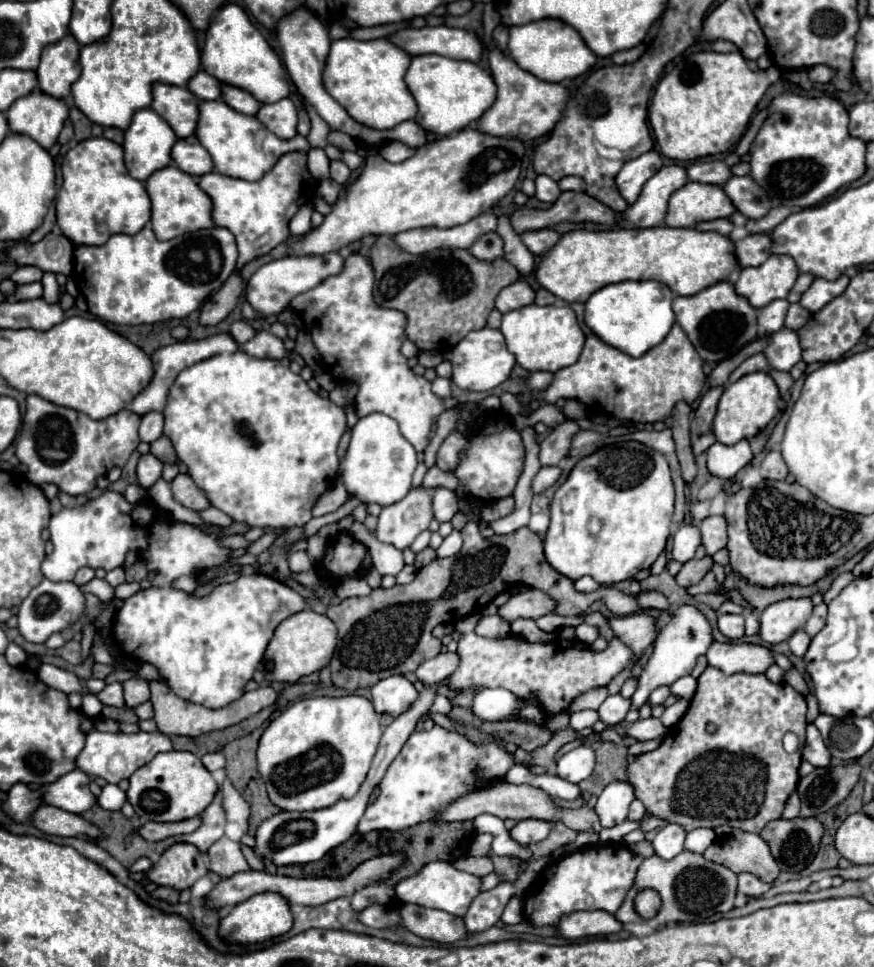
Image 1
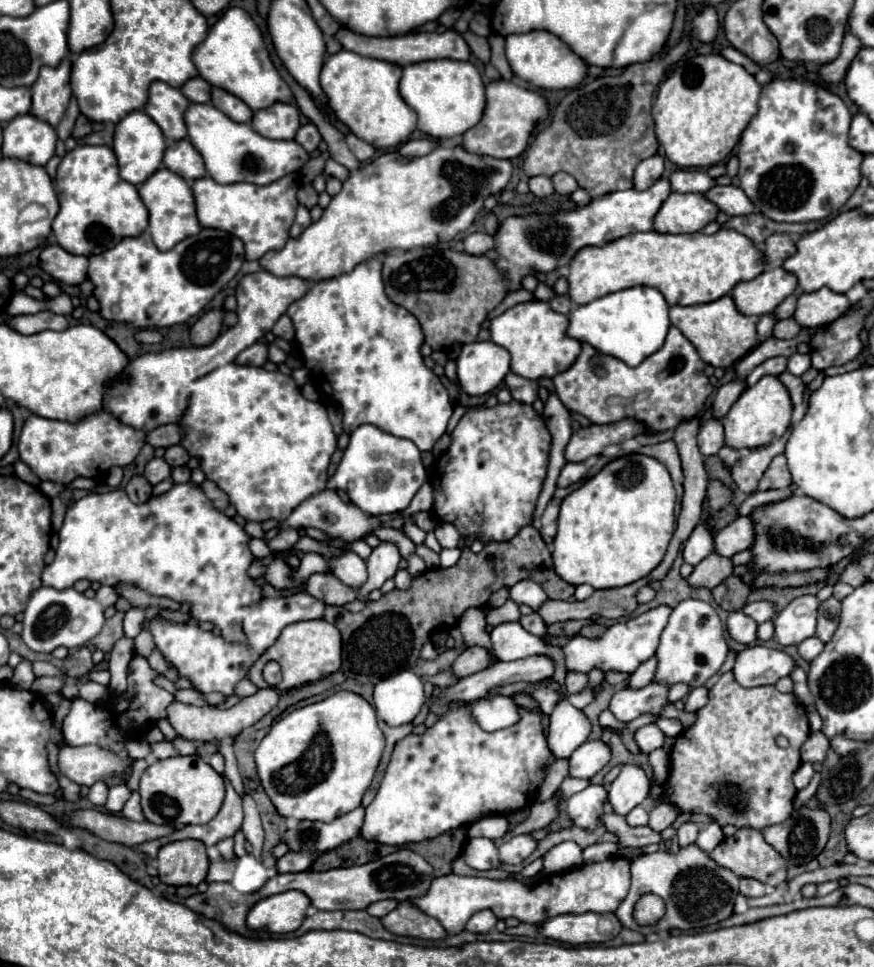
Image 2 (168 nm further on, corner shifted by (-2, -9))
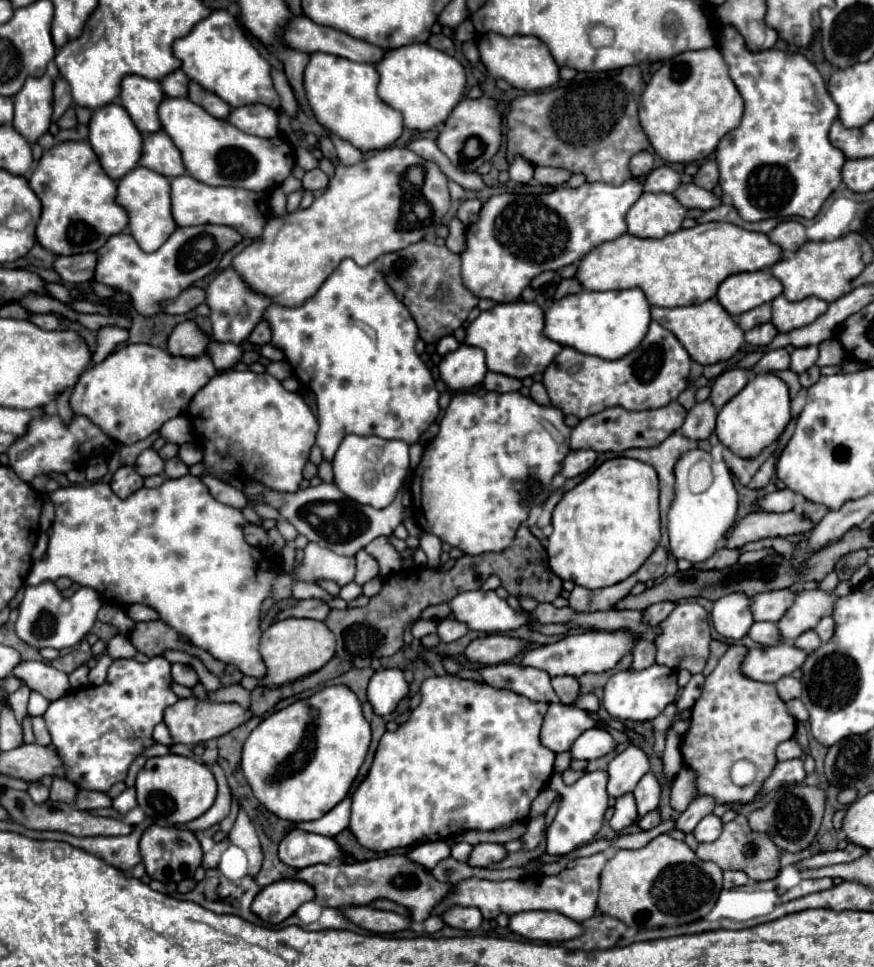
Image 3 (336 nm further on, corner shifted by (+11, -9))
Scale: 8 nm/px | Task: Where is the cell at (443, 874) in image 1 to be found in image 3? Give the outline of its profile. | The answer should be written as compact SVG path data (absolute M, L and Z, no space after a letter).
M602 853L576 859L576 865L572 869L562 871L560 875L548 877L548 875L532 875L524 877L520 881L484 881L484 879L464 879L456 885L452 885L450 893L432 909L432 915L442 917L442 913L454 905L458 907L476 907L480 909L484 919L496 919L498 913L506 913L508 917L522 911L558 911L574 921L586 921L594 917L596 903L598 903L598 891L600 891L600 873L606 863L606 857Z

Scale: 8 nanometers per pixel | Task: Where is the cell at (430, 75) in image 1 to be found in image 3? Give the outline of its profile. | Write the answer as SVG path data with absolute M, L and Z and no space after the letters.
M412 43L386 53L376 65L380 73L378 95L384 103L404 115L404 125L412 131L430 131L446 123L448 115L460 103L466 89L466 71L450 55L428 47L426 43Z

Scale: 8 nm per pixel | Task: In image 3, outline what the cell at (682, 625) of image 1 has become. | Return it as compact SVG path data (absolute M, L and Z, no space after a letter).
M682 601L674 607L674 611L658 625L658 633L654 639L656 645L656 663L658 665L666 665L670 669L686 669L692 675L702 673L706 659L710 655L710 625L708 625L708 613L702 605L698 603L690 603L690 601Z

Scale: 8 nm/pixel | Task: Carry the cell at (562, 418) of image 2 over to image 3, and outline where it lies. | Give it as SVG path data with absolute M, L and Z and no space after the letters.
M534 383L534 385L530 387L530 397L532 397L538 405L544 405L544 407L548 407L548 403L550 403L548 393L546 393L546 389L544 389L542 383Z

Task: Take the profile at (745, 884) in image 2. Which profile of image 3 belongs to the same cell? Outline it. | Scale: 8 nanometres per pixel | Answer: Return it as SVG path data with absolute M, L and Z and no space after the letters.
M724 871L724 889L742 887L746 883L748 883L748 875L744 875L742 871Z

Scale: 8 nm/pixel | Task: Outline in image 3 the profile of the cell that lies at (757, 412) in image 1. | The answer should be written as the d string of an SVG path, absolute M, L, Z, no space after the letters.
M760 373L752 377L746 387L732 397L716 419L716 435L732 453L740 457L756 457L766 445L774 443L790 421L790 397L782 379L772 373Z

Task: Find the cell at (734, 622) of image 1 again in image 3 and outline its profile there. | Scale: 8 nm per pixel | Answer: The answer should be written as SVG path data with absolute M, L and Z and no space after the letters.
M724 595L714 603L712 609L714 629L726 639L742 639L752 627L750 599L746 595Z

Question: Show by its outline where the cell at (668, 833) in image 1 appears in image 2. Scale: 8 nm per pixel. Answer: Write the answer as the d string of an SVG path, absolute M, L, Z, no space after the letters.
M689 821L689 823L681 825L681 827L679 827L679 831L677 831L677 841L679 841L679 845L681 845L681 847L685 847L685 845L695 843L697 833L699 833L699 827L697 827L693 821Z

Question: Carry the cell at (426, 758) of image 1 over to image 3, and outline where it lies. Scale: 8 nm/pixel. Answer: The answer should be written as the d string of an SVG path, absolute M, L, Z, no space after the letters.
M452 675L426 679L420 695L422 701L412 711L408 723L400 725L394 733L384 733L372 769L352 797L350 831L360 845L378 853L432 839L456 837L456 833L468 829L492 831L514 821L524 821L532 799L552 775L556 755L540 745L538 737L548 703L532 703L512 691L456 679Z

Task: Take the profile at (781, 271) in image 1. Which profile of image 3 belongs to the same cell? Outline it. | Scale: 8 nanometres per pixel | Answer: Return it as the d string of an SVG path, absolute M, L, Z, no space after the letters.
M762 269L754 273L736 273L724 279L718 287L718 301L734 317L762 303L770 303L780 293L782 283L770 273L770 269Z

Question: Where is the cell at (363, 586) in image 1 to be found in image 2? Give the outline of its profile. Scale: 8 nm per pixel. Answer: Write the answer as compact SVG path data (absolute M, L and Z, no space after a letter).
M381 543L377 549L373 549L373 553L367 559L367 571L369 571L369 579L367 583L357 591L357 599L367 601L367 593L373 589L381 589L381 585L387 579L393 579L397 569L399 569L399 549L393 543Z

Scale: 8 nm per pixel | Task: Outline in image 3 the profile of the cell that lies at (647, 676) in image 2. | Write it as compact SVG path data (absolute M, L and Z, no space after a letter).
M640 639L632 651L632 669L634 671L642 671L650 665L654 665L654 657L656 657L656 645L652 641Z

